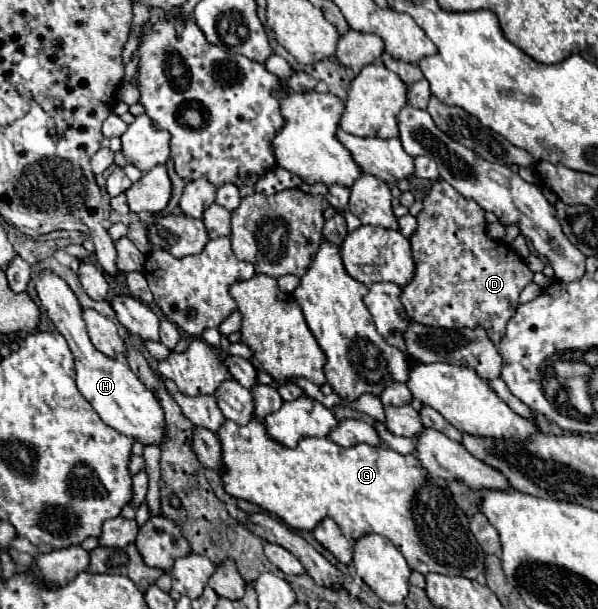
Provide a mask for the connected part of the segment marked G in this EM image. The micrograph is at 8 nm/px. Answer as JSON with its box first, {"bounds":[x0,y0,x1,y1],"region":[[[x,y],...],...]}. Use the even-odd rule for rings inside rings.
{"bounds":[217,418,485,580],"region":[[[251,418],[251,422],[245,426],[225,420],[217,432],[217,438],[223,450],[223,468],[219,476],[225,492],[235,498],[257,504],[259,508],[279,516],[291,528],[313,530],[325,516],[329,516],[337,522],[337,526],[349,540],[357,540],[359,536],[369,532],[389,538],[405,556],[409,568],[419,570],[421,574],[437,572],[471,580],[477,580],[483,574],[485,552],[475,542],[475,536],[469,530],[467,516],[463,512],[457,514],[455,502],[445,480],[427,478],[425,470],[419,466],[419,460],[413,454],[397,454],[385,444],[357,444],[351,448],[343,448],[331,442],[329,438],[305,438],[305,442],[299,442],[295,448],[287,448],[267,434],[265,424],[259,418]]]}

